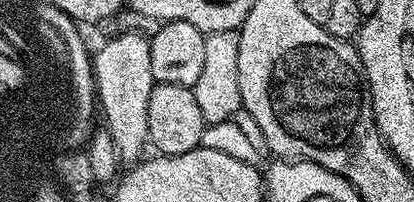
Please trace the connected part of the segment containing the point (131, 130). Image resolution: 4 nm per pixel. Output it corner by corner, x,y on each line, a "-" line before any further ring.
125,32
122,34
122,36
111,37
110,40
107,41
106,44
103,45
102,48
98,50
98,52
96,49
96,51
92,53
93,76
97,80
97,102
99,105
99,112
100,115
103,117
104,127
109,129
111,138
115,142
115,150
117,151
118,157
120,157
122,161
125,160
133,160
129,162
140,161
143,156
143,153
141,153
141,151
143,151
144,148
147,148
147,141
149,139
149,127
147,126
147,102
151,98
151,90
153,89
153,85
155,83
153,75
151,74
151,50
149,49
149,41
150,37
148,35
140,36
140,34
137,32

